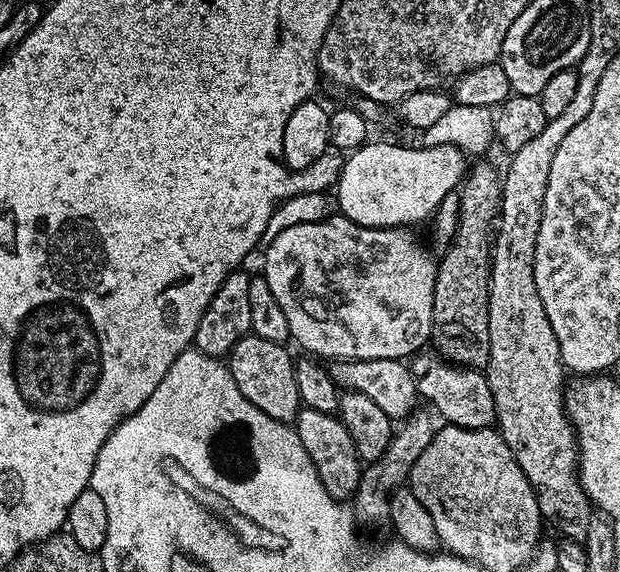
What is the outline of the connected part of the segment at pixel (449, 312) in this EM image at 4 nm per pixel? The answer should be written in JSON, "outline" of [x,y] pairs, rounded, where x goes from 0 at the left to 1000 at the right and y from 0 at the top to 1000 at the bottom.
{"outline":[[[773,280],[773,283],[755,295],[744,323],[739,327],[737,337],[740,341],[740,390],[734,400],[734,411],[729,413],[721,437],[715,444],[715,453],[710,449],[705,458],[705,470],[702,476],[702,502],[698,503],[698,559],[695,561],[695,573],[698,579],[698,605],[710,612],[713,624],[729,636],[744,640],[758,640],[761,643],[784,642],[789,629],[789,545],[785,544],[785,497],[792,490],[792,434],[795,428],[795,390],[802,381],[802,369],[806,353],[811,350],[811,322],[808,316],[806,299],[798,299],[789,285],[779,283],[785,280]]]}

